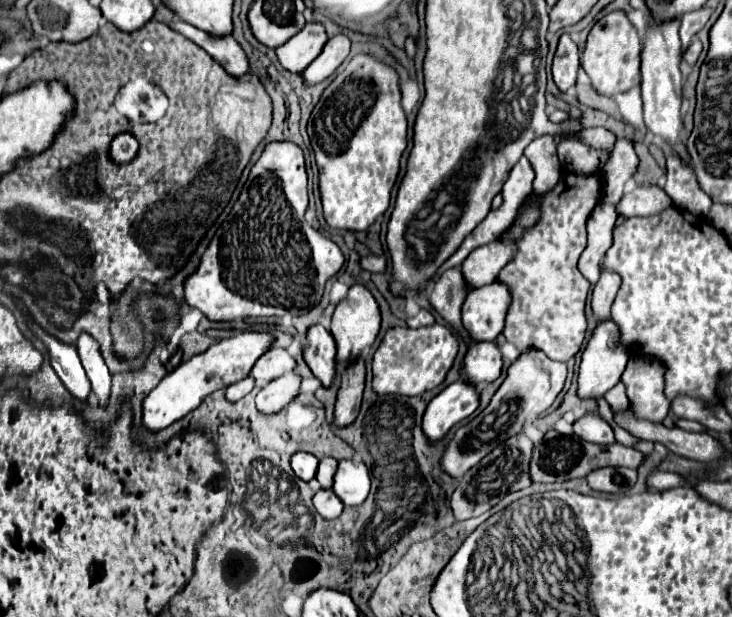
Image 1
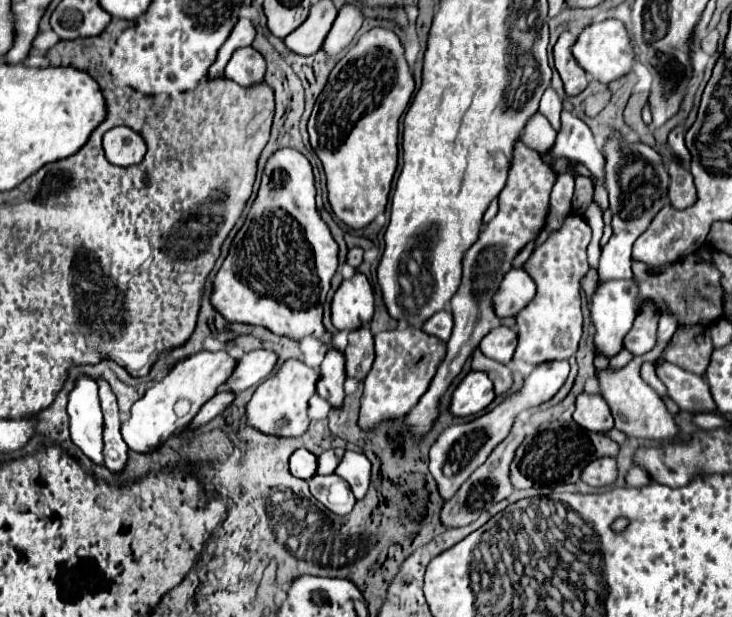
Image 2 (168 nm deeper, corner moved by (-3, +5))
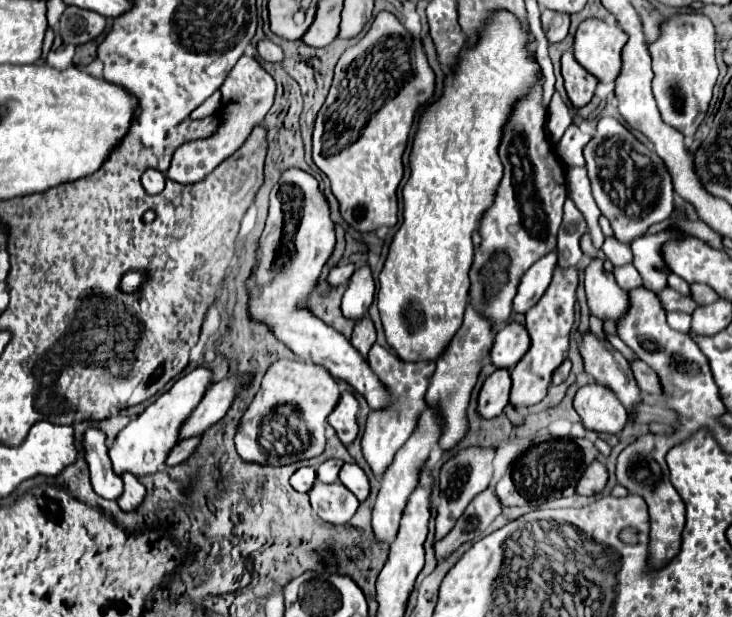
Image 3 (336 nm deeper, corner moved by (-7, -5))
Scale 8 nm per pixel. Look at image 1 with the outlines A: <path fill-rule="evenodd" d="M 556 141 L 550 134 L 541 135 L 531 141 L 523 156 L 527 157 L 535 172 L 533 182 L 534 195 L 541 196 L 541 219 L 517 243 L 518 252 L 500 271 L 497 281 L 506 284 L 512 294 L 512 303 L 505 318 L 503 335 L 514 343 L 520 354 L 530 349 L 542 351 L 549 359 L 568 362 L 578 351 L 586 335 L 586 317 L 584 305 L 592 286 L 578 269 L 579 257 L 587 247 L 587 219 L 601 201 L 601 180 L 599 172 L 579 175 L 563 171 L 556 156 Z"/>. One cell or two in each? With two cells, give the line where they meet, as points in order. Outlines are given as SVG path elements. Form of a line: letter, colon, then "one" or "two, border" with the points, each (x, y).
A: two, border (562, 169), (557, 183), (541, 196)

